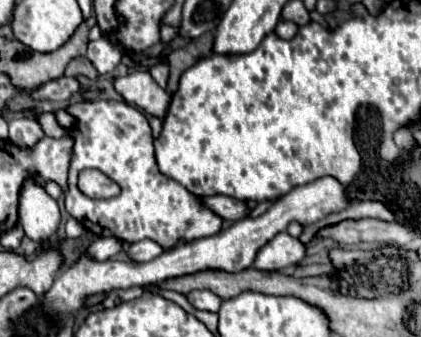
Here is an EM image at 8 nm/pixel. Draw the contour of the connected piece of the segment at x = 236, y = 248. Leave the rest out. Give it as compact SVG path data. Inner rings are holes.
M329 177L317 179L317 183L307 183L305 187L295 187L293 191L289 191L289 195L283 195L281 199L277 199L263 215L259 215L255 219L251 219L251 217L239 219L231 227L219 231L217 235L181 243L181 247L177 245L169 251L163 251L163 255L159 255L157 259L147 261L147 263L133 263L133 261L123 263L123 261L115 261L115 259L97 263L97 261L81 255L81 259L75 261L75 265L67 267L65 271L61 271L57 275L53 287L43 295L41 303L43 303L45 311L49 311L51 315L69 315L83 305L85 297L101 293L101 291L127 289L133 285L139 285L139 287L155 285L159 281L165 281L165 279L171 279L177 275L205 271L205 267L223 269L229 273L243 271L253 265L257 251L267 241L271 241L277 233L285 231L291 221L297 221L301 225L311 225L311 223L327 217L329 213L337 213L345 207L347 207L347 195L345 195L345 189L341 187L341 183L337 183L337 179L329 179Z

